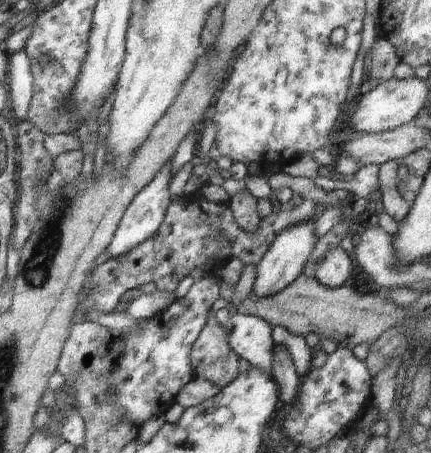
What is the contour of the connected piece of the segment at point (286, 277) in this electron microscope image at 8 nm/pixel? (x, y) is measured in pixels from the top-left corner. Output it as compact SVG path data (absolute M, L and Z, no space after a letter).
M316 218L291 226L282 230L274 238L260 263L257 263L256 278L251 290L256 298L276 295L303 273L304 266L318 239L314 233L314 222L316 222Z

